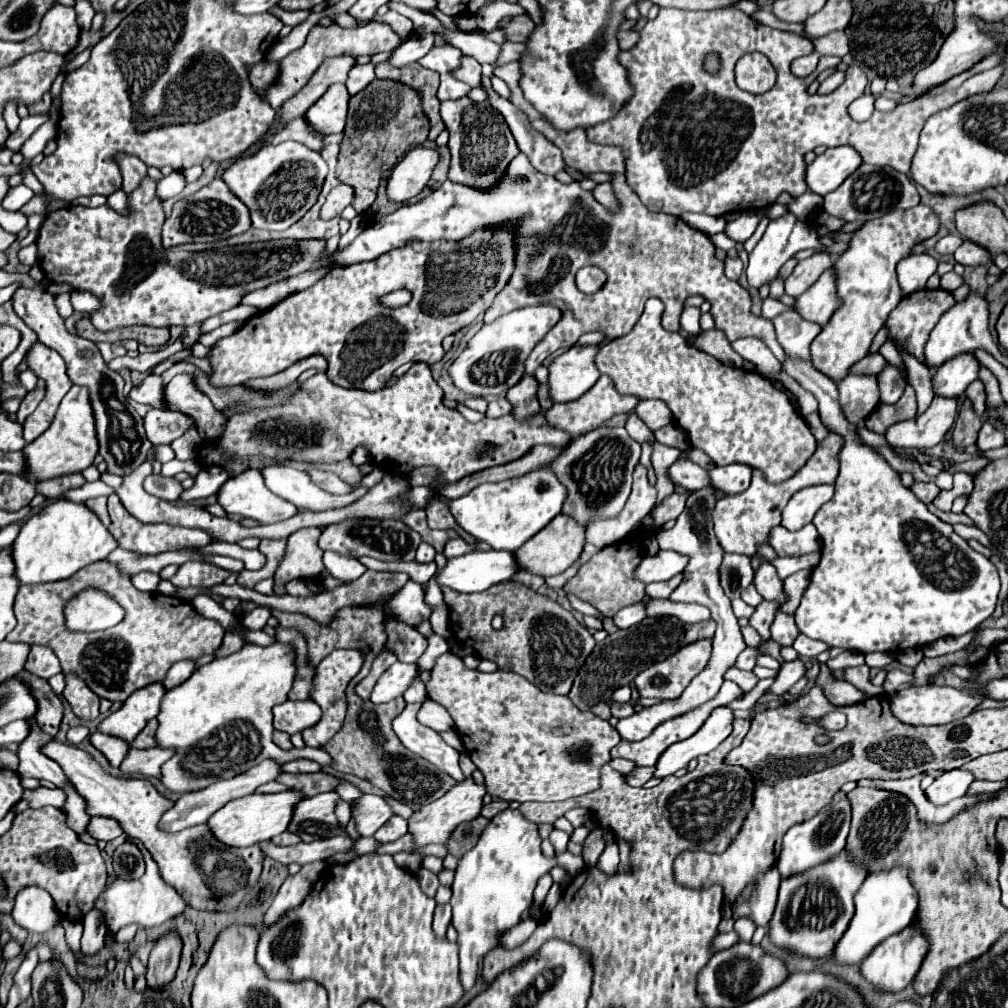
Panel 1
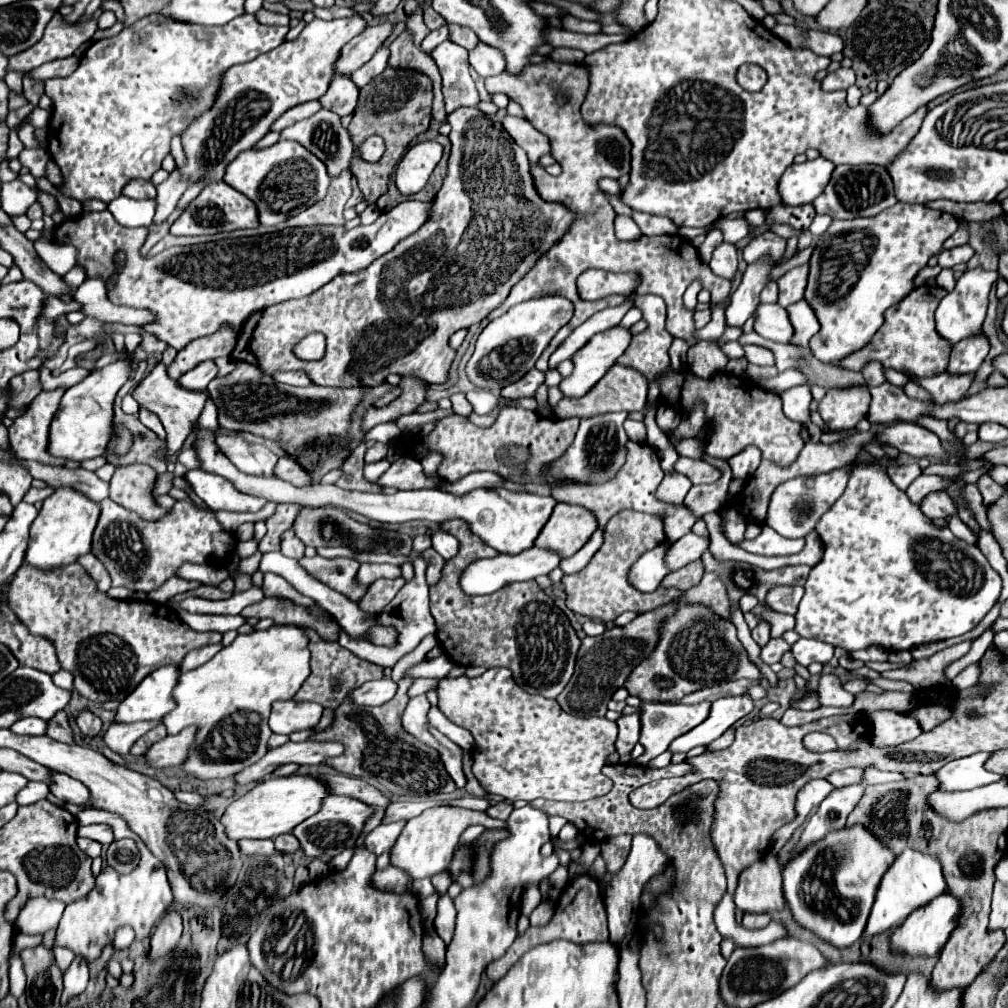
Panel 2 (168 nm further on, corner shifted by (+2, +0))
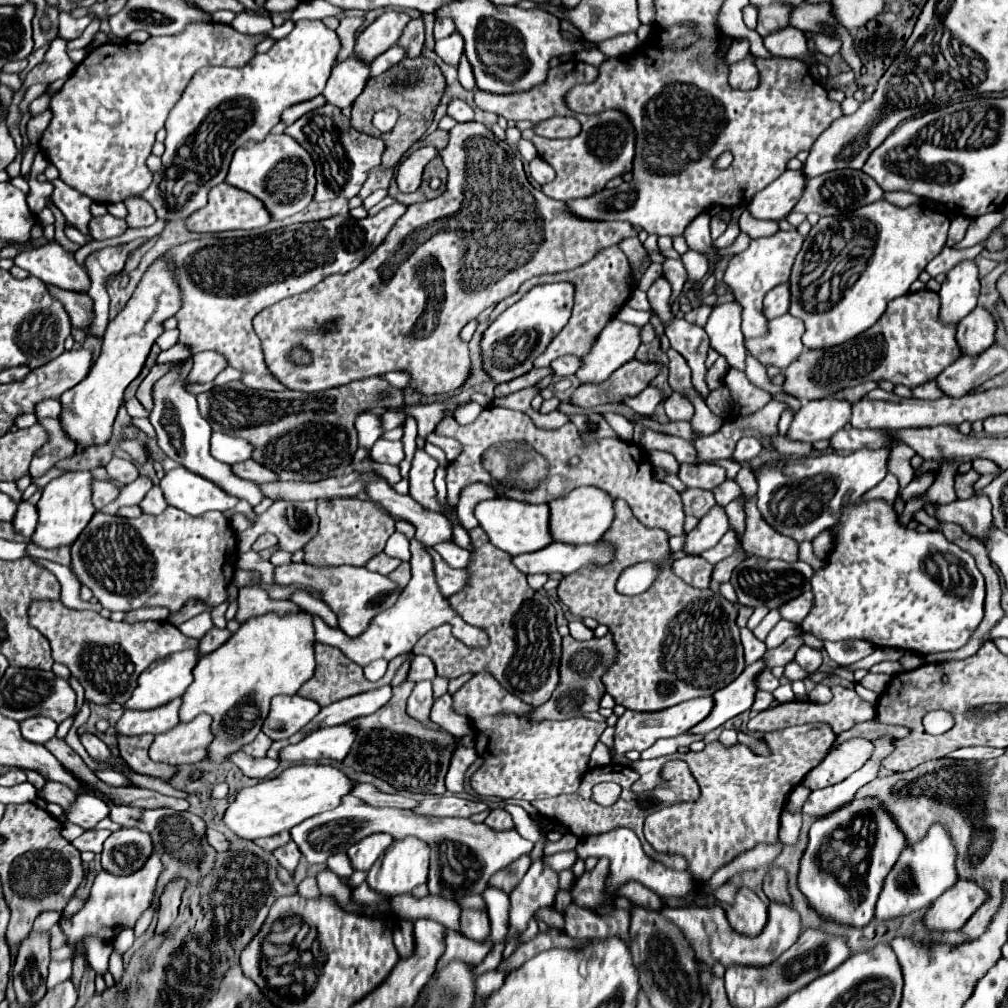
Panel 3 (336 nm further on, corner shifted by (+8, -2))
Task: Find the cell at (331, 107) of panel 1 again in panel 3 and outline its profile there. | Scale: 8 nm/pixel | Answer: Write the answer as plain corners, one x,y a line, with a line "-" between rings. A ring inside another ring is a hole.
349,57
333,67
323,95
331,105
345,109
361,95
369,77
369,63
357,57

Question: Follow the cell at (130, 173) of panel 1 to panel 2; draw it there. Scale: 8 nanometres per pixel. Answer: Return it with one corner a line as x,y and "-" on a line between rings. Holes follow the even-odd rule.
133,179
123,187
123,195
131,199
149,199
155,197
155,185
145,179

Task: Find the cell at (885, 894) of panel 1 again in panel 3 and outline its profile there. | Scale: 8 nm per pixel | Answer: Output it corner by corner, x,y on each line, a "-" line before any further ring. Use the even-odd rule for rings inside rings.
933,823
921,841
917,841
913,847
907,847
901,853
891,873
885,877
885,885
877,901
875,917
891,919
929,907
943,891
947,891
951,885
957,883
959,875
957,875
955,859
957,859
957,849
953,845
951,835
943,829
943,825

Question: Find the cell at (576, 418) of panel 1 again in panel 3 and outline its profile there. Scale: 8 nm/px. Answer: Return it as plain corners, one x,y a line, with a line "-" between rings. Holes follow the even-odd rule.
629,361
611,373
601,383
585,383
571,395
571,403
579,407
595,407
603,403
619,403
625,397
633,397
643,391
661,371
661,363

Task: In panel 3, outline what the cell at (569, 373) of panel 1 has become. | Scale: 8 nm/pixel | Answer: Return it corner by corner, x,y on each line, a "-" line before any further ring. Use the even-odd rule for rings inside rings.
611,319
595,347
589,355
583,357
583,367
577,371
581,383
593,383
607,379
615,369
625,365
635,357
635,351
641,345
641,327

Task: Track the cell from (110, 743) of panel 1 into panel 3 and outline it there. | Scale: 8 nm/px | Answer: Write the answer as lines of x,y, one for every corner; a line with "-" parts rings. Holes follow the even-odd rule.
181,697
151,711
135,711
135,709
125,711
117,723
117,733
125,733
125,735
165,733
175,725
179,725
179,707
181,707

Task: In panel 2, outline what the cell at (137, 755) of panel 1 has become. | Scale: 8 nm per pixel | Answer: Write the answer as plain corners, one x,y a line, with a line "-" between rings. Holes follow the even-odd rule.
187,727
177,735
167,735
165,739
151,745
143,757
155,769
181,765
181,761
185,761
185,753
187,753
189,745
193,743
193,737
195,737
193,727

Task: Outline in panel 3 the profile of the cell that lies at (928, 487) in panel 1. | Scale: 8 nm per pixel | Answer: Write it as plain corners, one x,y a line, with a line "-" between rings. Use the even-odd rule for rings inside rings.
973,497
967,501
953,501
947,505
939,505
937,509
937,519
957,523
967,531
967,535
987,541
991,533
991,503
987,503
987,497

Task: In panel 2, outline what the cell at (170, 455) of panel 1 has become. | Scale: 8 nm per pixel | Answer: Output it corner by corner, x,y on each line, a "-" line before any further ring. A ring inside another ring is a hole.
194,449
185,450
179,455
177,460
188,470
200,468
200,461

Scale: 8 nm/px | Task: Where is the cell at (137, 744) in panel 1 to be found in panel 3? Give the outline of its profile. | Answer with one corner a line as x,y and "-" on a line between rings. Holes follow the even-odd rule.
117,735
119,753
127,761
131,771
141,773
141,775
149,775
149,777
157,777
167,783
177,773
177,767
151,761
147,755
151,743
153,743
151,735
133,735
133,737

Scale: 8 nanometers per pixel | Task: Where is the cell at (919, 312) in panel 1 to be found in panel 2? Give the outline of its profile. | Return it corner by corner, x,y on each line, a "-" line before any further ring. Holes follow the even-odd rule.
921,285
921,287
913,289
903,301
899,301
897,305
893,305
885,311
885,323
873,335
869,345
865,345
865,349
861,349
859,353
851,353
849,357
845,357
845,361
841,361
841,365
851,371
861,371
861,367
867,361
877,359
883,367
893,367
901,373
907,373
909,377
941,375
949,363
951,345
945,345
945,341
941,341
941,337
937,337
933,313
945,295
947,295
947,291
941,287

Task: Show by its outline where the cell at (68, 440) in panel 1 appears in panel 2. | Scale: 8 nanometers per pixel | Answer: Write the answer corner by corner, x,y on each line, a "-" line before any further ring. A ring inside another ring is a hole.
129,359
107,365
103,369
91,371
81,383
69,387
61,397
59,411
49,429
47,453
65,461
85,461
105,453
105,445
109,439
109,429
113,421
113,399
115,393
129,379
-
113,371
117,371
117,385
113,385

